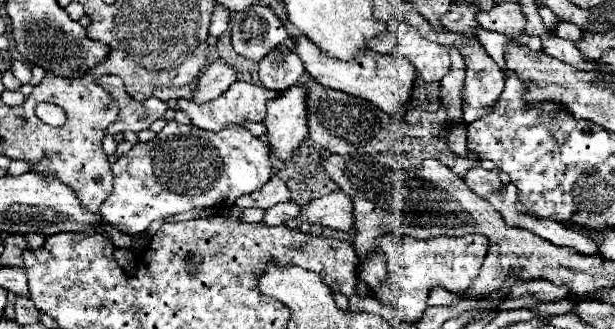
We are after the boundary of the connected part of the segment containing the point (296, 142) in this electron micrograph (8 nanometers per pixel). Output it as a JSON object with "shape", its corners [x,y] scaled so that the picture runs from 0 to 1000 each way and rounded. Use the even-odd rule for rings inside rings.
{"shape":[[[481,255],[436,316],[433,432],[455,486],[468,486],[501,413],[501,274]]]}

